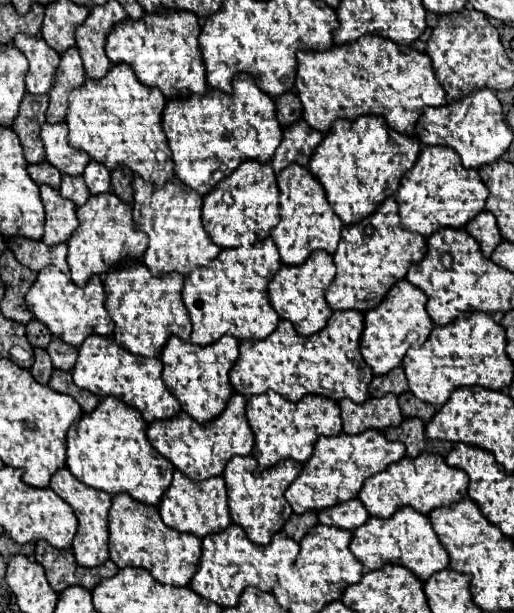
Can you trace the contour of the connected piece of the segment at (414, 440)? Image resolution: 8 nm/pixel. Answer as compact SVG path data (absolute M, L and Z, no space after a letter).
M405 418L403 424L385 430L387 440L399 440L407 448L409 458L417 458L425 448L425 422L419 418Z

